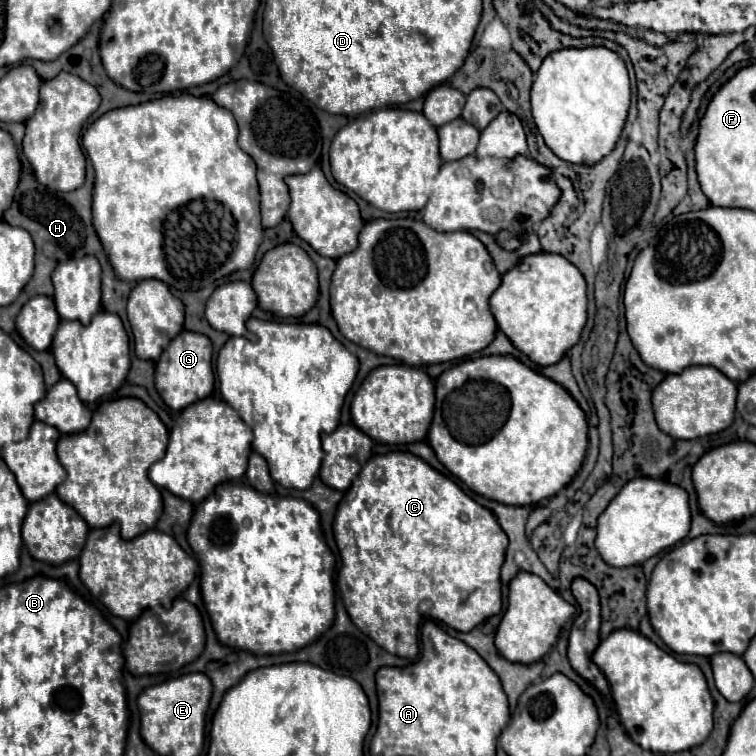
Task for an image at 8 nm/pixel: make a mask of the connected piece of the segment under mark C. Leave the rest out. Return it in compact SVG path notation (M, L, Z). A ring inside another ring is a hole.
M395 450L395 452L387 452L387 454L377 454L377 456L373 456L369 460L361 468L359 476L353 480L351 488L345 492L343 500L339 502L333 530L335 530L335 542L337 542L337 548L341 552L341 562L343 562L343 568L339 570L339 576L337 576L337 586L341 590L345 608L347 608L353 624L363 634L371 636L381 648L385 648L391 654L397 654L397 656L403 656L403 658L415 658L417 656L417 628L419 628L421 620L441 620L447 626L459 630L459 632L469 632L471 628L475 628L477 624L481 624L489 616L499 614L499 610L501 610L501 580L499 580L499 572L501 572L501 564L503 564L505 550L507 550L507 536L505 536L505 532L499 528L499 522L495 520L493 512L483 508L481 504L477 504L451 478L443 476L431 464L427 464L423 458L419 458L419 456L411 454L411 452ZM423 602L431 602L429 610L421 610Z

